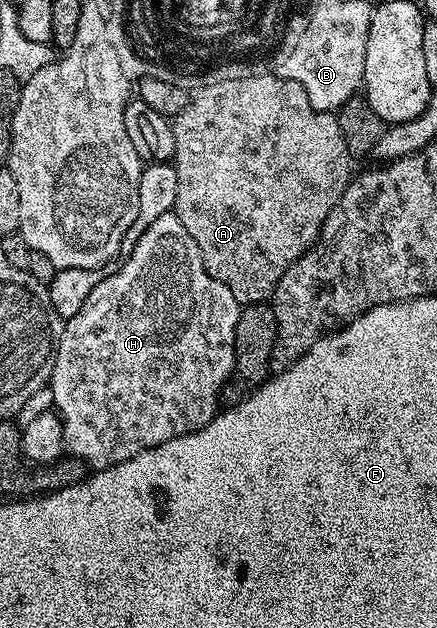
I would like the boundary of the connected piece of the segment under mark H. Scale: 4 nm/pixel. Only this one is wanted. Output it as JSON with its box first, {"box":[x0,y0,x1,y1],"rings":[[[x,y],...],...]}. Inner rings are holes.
{"box":[49,212,239,471],"rings":[[[173,212],[160,216],[144,236],[136,244],[132,256],[128,256],[119,265],[115,274],[100,280],[96,288],[84,300],[84,308],[76,312],[76,316],[65,319],[60,344],[54,361],[54,371],[50,374],[49,388],[55,397],[53,409],[62,420],[62,431],[64,432],[64,450],[71,458],[79,458],[85,462],[91,471],[107,470],[109,466],[120,464],[148,448],[156,448],[176,436],[191,434],[193,430],[204,428],[219,413],[218,393],[222,385],[234,374],[234,337],[236,336],[236,324],[239,312],[238,301],[220,280],[208,276],[204,268],[204,260],[200,256],[200,248],[196,248],[196,240],[188,236],[188,228],[180,224]]]}

